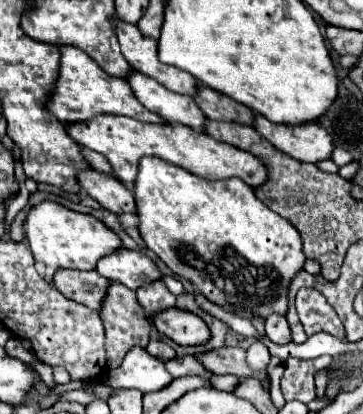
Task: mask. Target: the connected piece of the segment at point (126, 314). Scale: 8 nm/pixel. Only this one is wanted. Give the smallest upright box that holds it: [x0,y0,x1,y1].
[101,283,151,369]

